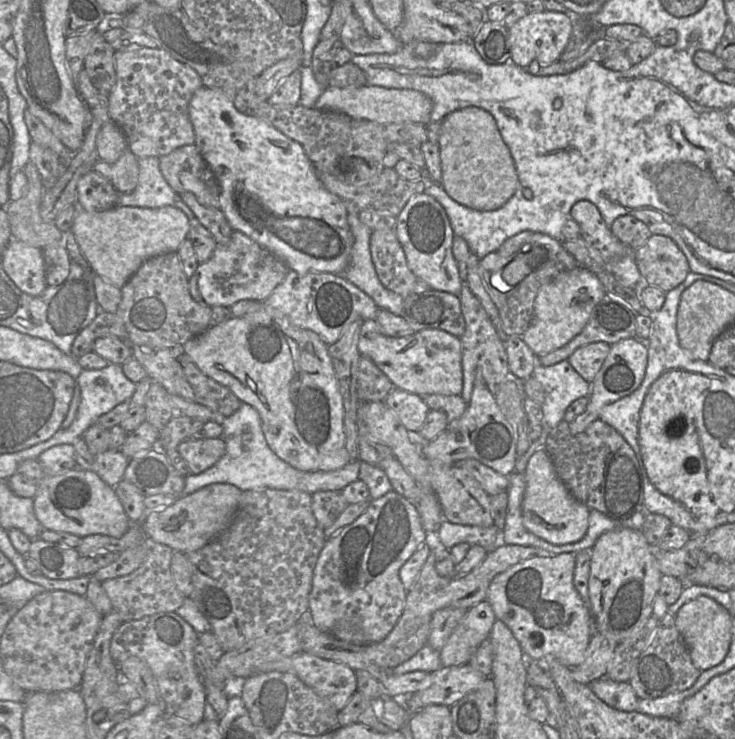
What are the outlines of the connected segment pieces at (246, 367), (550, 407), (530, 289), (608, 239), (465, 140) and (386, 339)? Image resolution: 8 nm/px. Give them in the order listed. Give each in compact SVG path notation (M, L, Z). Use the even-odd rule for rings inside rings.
M262 307L262 308L254 311L254 312L250 312L250 313L245 314L243 317L238 317L238 318L232 317L231 319L229 319L225 322L222 322L222 323L217 324L217 325L210 326L204 332L194 336L193 338L189 339L187 342L185 342L182 345L185 354L188 355L192 359L192 361L195 363L195 365L206 376L212 378L213 380L220 383L221 385L228 387L237 396L237 398L242 403L247 403L247 404L253 406L257 410L257 412L259 413L259 416L261 418L262 431L263 431L265 440L266 440L267 445L269 446L269 448L280 459L282 459L283 461L288 463L293 468L295 468L299 471L303 471L303 472L318 472L318 471L329 472L329 471L334 471L334 470L340 469L340 468L346 466L351 461L358 461L358 460L351 460L351 457L350 457L350 455L349 455L349 453L346 449L346 445L345 445L346 436L345 436L345 432L344 432L344 404L343 404L343 398L342 398L342 395L340 393L339 384L338 384L338 381L337 381L337 378L336 378L336 374L335 374L335 371L334 371L334 368L333 368L331 358L330 358L329 353L328 353L328 346L329 345L326 344L325 342L323 342L318 334L316 334L315 332L313 332L311 330L300 328L300 327L297 327L295 325L292 325L285 316L283 316L279 311L277 311L277 310L275 310L271 307Z
M567 360L551 366L537 363L532 377L541 383L545 392L543 422L549 428L556 427L564 420L564 414L572 402L590 394L591 384Z
M534 233L529 242L513 255L502 257L496 252L489 253L478 262L478 275L496 305L502 322L502 329L508 337L521 337L529 328L534 312L534 301L541 287L561 273L578 266L576 260L564 249L561 241L543 233ZM502 270L503 279L512 286L507 292L501 292L493 286L493 276Z
M576 202L571 208L570 218L579 224L581 238L604 264L633 255L635 250L631 250L613 235L599 209L592 202Z
M472 106L450 113L440 123L440 185L446 193L459 204L478 211L492 211L506 204L518 189L519 180L494 117Z
M375 319L362 320L358 350L361 357L371 359L390 379L394 387L419 396L440 394L460 396L463 389L462 351L460 338L442 330L422 330L408 337L390 337L379 328Z

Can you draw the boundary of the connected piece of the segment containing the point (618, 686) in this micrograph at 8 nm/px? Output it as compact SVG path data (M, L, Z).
M603 677L588 686L608 706L624 712L636 711L639 698L628 682L616 682Z

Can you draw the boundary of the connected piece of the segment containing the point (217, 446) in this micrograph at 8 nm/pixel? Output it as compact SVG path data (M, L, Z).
M188 438L178 445L177 451L186 461L189 473L197 475L219 461L226 451L226 444L222 438Z

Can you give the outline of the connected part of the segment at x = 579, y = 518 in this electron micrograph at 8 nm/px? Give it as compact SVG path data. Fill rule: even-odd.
M545 450L531 456L523 475L526 481L521 512L524 526L531 533L555 545L581 540L589 526L590 509L579 502L559 479Z

